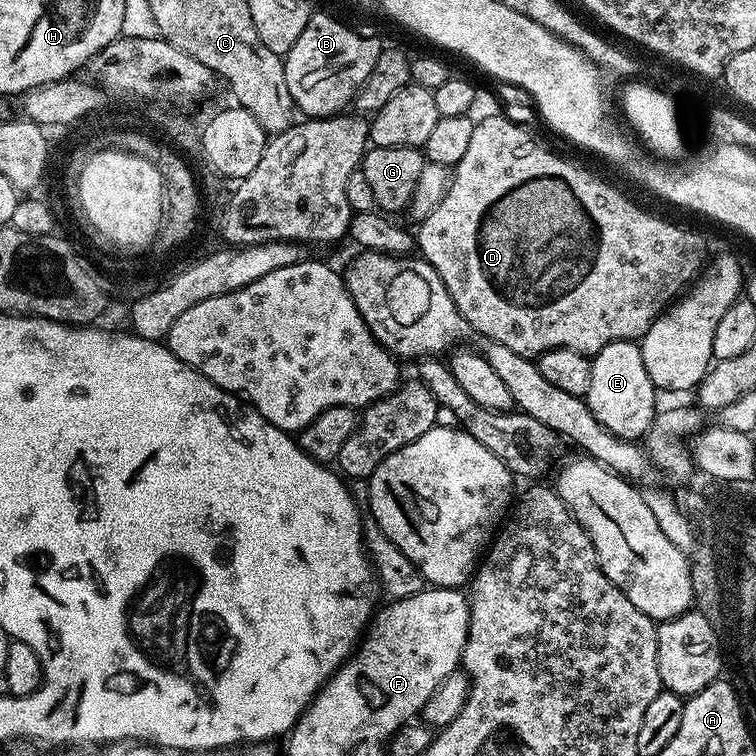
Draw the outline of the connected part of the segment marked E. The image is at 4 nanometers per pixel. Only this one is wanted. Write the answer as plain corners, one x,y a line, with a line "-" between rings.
634,340
610,342
591,357
591,362
590,390
586,399
594,418
598,418
606,430
618,434
618,438
639,441
647,437
658,411
658,390
652,385
650,374
646,374
639,343

